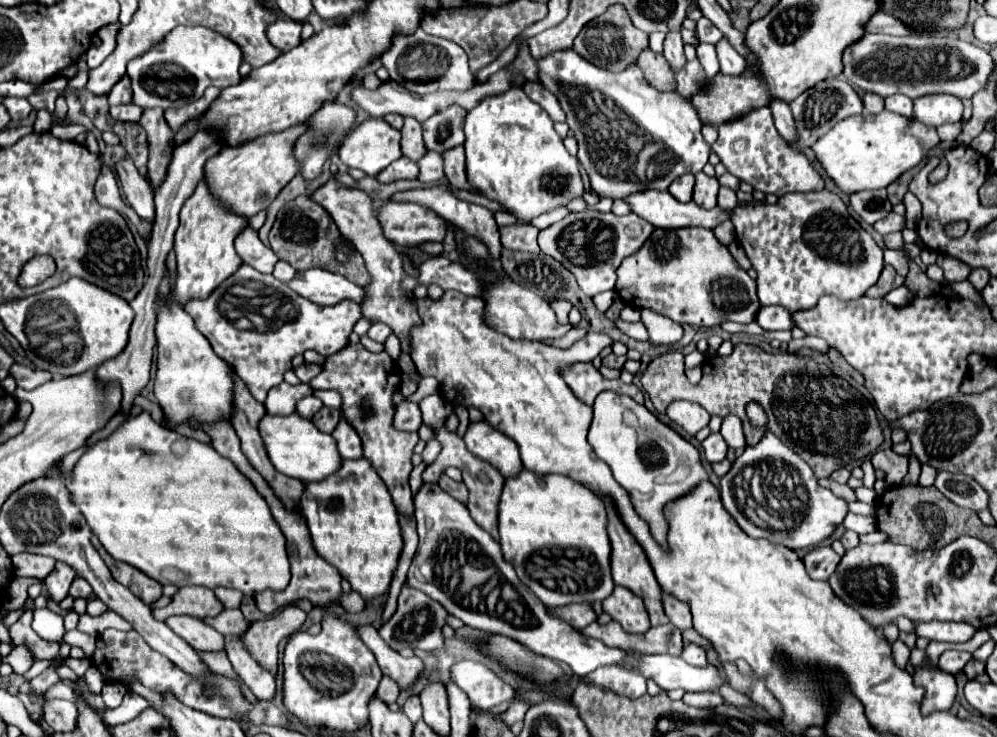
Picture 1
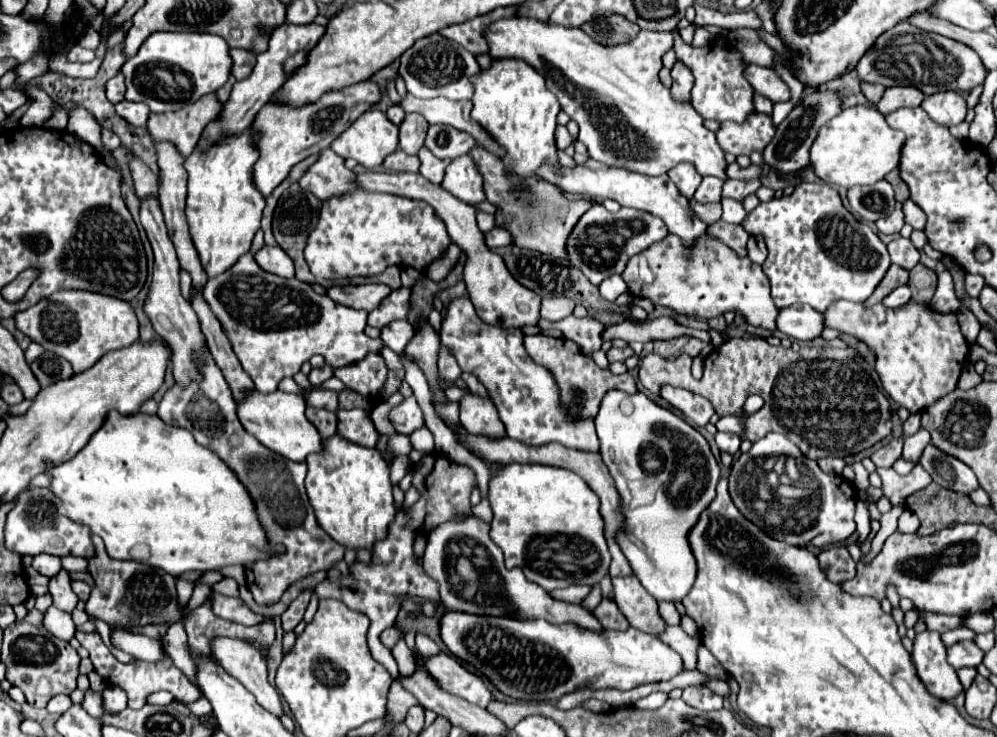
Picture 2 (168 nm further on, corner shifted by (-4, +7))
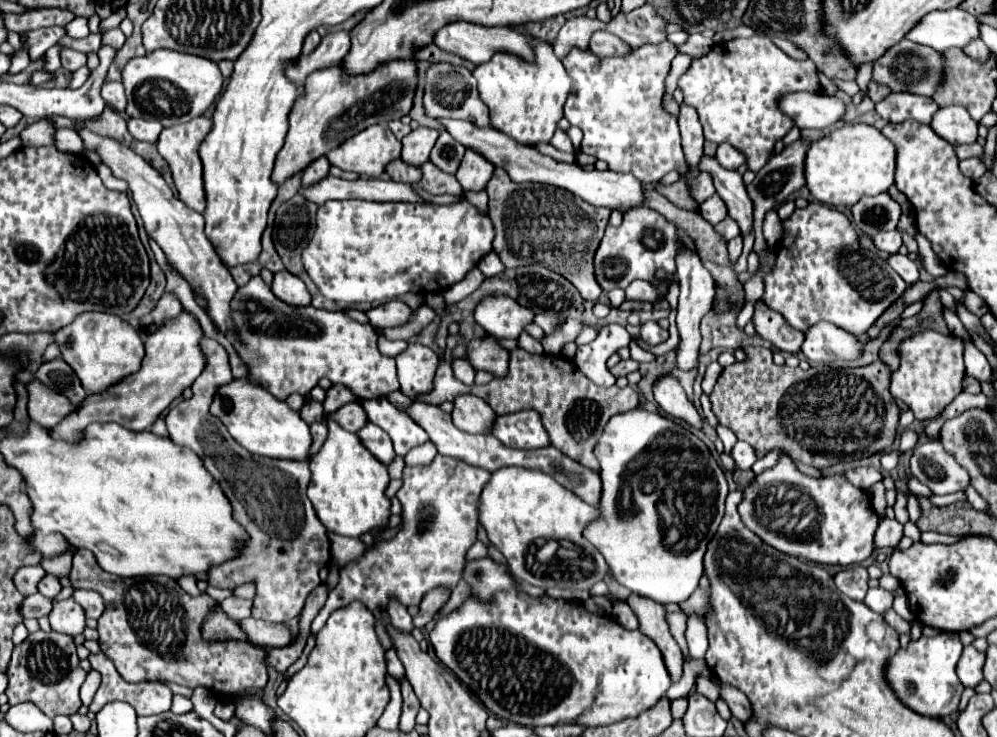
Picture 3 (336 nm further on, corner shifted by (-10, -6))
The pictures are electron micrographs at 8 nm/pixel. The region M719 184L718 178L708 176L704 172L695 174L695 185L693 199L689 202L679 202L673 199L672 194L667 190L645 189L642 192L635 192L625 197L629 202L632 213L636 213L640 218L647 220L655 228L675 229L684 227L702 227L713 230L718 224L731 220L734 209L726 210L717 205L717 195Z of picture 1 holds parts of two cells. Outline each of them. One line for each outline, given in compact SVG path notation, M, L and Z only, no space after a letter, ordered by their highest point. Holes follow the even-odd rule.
M702 171L697 172L695 174L693 201L702 208L714 208L717 206L717 195L720 185L717 177L708 176Z
M645 189L642 192L635 192L632 195L625 197L626 202L629 202L632 213L636 213L640 218L647 220L655 226L655 228L675 229L684 227L702 227L713 230L718 224L731 220L734 209L726 210L720 206L715 206L711 209L705 209L691 199L689 202L679 202L673 199L672 194L667 190Z

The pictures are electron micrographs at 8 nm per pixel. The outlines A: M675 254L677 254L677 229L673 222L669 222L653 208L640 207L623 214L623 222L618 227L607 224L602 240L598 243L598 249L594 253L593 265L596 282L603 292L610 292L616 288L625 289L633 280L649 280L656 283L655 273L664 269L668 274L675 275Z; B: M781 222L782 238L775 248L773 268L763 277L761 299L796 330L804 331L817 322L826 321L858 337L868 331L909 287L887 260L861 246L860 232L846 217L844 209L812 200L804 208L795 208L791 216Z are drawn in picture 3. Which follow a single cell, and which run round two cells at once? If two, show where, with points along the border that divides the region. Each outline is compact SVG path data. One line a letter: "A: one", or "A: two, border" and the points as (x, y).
A: one
B: one

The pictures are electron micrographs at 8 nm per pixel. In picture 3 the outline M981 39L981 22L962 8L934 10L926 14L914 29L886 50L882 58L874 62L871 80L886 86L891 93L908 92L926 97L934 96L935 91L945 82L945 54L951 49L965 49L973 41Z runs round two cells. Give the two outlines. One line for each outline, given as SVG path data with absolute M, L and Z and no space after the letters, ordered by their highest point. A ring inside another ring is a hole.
M959 7L934 10L926 14L905 38L938 52L965 49L971 42L981 39L981 22Z
M904 37L898 45L886 50L882 58L874 62L871 80L880 86L886 86L891 93L908 92L931 97L945 82L945 62L943 52L938 52L930 46L916 44Z

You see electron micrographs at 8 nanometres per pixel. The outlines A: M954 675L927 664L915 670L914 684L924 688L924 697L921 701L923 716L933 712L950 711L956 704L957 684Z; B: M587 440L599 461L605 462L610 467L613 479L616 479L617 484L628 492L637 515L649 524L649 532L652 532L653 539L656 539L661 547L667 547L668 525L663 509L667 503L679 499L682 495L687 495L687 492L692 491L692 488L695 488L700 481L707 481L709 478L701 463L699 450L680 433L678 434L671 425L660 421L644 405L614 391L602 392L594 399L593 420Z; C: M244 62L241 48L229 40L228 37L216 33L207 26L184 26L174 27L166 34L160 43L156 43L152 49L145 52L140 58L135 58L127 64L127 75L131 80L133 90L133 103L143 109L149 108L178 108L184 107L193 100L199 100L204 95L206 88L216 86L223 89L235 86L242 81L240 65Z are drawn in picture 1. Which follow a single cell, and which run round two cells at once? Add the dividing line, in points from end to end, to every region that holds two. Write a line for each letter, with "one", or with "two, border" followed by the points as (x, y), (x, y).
A: one
B: one
C: one

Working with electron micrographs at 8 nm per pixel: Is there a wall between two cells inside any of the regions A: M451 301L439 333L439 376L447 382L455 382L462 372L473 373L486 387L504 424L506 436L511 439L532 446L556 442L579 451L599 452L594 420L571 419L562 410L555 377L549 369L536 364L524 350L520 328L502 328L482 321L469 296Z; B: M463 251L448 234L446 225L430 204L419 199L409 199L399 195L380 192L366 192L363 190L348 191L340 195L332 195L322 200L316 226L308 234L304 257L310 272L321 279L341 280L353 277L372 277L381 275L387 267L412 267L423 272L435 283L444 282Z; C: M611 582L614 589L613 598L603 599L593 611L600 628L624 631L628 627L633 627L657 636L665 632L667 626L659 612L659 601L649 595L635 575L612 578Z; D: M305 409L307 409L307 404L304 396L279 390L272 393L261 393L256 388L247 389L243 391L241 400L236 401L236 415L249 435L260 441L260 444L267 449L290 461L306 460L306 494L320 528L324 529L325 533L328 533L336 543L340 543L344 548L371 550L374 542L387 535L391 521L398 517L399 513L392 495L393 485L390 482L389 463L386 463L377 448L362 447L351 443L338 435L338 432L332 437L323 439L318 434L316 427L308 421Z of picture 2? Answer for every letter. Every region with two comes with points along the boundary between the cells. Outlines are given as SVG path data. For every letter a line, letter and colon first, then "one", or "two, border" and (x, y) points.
A: two, border (441, 346), (444, 345), (452, 353), (457, 365), (463, 371)
B: two, border (452, 244), (440, 258), (434, 260), (426, 268), (424, 273)
C: two, border (613, 598), (620, 612), (631, 626)
D: two, border (323, 439), (322, 450), (309, 453), (305, 457), (306, 459)

